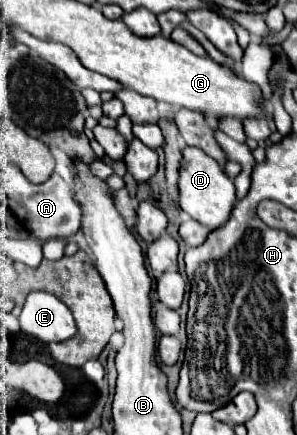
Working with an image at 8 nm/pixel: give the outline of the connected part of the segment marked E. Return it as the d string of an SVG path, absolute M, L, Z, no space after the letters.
M31 292L27 296L19 324L21 332L45 344L65 342L77 332L71 310L49 292Z

